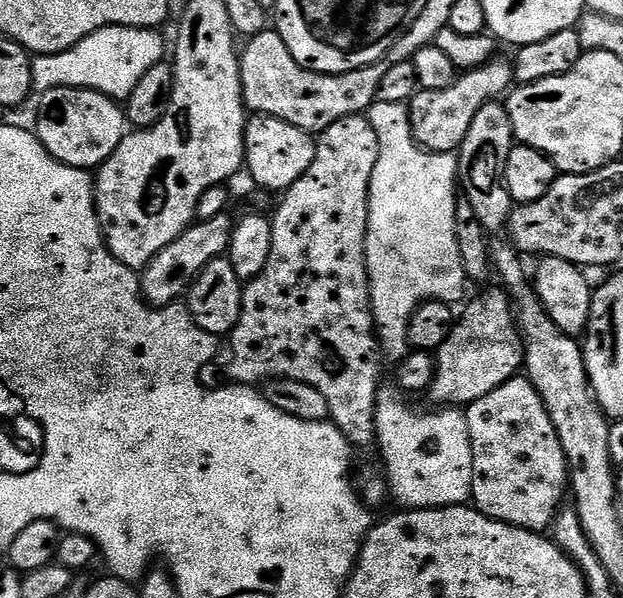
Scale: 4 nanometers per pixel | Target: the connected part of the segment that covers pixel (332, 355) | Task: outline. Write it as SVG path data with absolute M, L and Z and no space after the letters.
M366 114L341 117L341 121L333 121L329 129L318 132L315 144L313 165L299 178L296 183L282 196L283 204L276 209L271 219L271 232L273 245L269 249L269 261L265 261L265 269L257 278L250 280L243 289L243 308L237 325L232 329L229 342L231 342L231 355L235 360L231 363L231 375L239 385L262 385L268 379L292 379L301 381L305 385L313 385L321 397L327 402L327 413L330 422L347 438L352 448L372 446L375 443L375 397L381 390L379 383L379 359L381 348L379 337L375 333L375 318L371 312L371 290L367 276L367 262L365 261L365 241L367 240L367 218L369 217L369 189L373 169L377 165L379 156L379 142L377 133L373 133L373 125L367 120Z

